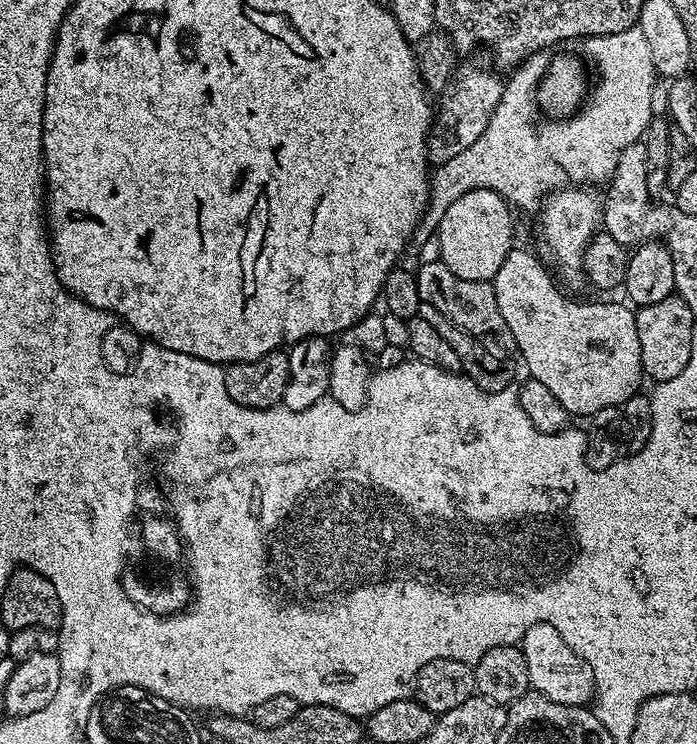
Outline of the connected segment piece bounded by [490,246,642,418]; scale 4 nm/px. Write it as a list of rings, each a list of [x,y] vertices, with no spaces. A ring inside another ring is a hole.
[[[514,246],[510,249],[506,258],[503,259],[502,266],[494,274],[490,283],[494,286],[494,294],[498,298],[498,310],[504,319],[507,335],[512,335],[512,340],[516,343],[516,348],[520,351],[525,366],[528,367],[527,375],[533,380],[542,382],[542,386],[546,386],[546,390],[550,390],[550,394],[554,394],[554,398],[558,398],[558,402],[567,410],[569,417],[588,416],[588,418],[592,418],[595,417],[598,410],[603,408],[620,408],[631,396],[637,395],[641,391],[642,369],[640,366],[638,330],[636,329],[636,313],[627,303],[624,303],[625,305],[603,304],[602,301],[596,300],[593,304],[583,304],[580,300],[571,300],[570,297],[563,296],[555,282],[552,281],[551,274],[544,269],[543,262],[534,253],[527,252],[526,249],[520,248],[520,246]]]

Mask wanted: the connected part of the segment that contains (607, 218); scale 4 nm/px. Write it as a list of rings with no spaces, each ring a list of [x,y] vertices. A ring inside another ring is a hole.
[[[642,142],[632,144],[622,150],[618,158],[617,168],[613,171],[612,176],[607,181],[606,188],[608,193],[602,196],[602,228],[603,231],[610,234],[610,238],[614,238],[614,242],[625,246],[636,246],[641,241],[648,241],[648,232],[650,230],[658,230],[662,224],[660,220],[656,220],[656,216],[652,213],[653,197],[648,194],[646,186],[646,145]]]

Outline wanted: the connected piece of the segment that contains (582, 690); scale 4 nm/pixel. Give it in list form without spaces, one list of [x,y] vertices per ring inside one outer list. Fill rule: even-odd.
[[[538,622],[526,630],[518,647],[526,658],[526,674],[530,674],[529,689],[537,696],[550,698],[550,702],[563,704],[587,705],[596,691],[596,679],[590,666],[584,661],[583,655],[574,654],[574,650],[546,622]],[[588,700],[588,701],[587,701]]]

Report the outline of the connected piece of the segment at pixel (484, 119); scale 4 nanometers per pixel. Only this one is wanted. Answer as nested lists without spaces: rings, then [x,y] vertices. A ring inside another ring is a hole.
[[[457,63],[452,77],[439,92],[438,107],[434,112],[434,123],[428,138],[429,165],[450,162],[450,158],[462,154],[462,150],[474,146],[474,142],[482,138],[482,130],[486,130],[504,89],[504,80],[496,77],[497,73],[491,67],[488,68],[480,64]]]

